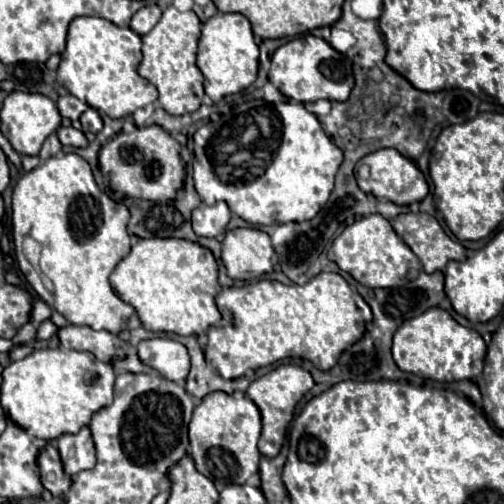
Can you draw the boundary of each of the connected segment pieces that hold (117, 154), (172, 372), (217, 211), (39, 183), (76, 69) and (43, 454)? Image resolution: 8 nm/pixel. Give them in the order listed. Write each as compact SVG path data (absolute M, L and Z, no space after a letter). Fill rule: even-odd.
M161 126L137 128L131 134L119 132L109 144L99 150L99 168L103 176L109 178L111 188L119 190L123 196L141 198L141 200L173 200L177 190L183 188L183 162L181 162L181 144L165 132Z
M153 338L145 340L137 346L137 356L141 356L143 364L157 370L163 378L179 382L185 380L191 368L189 352L181 342L169 338Z
M217 202L213 206L201 204L193 210L193 230L197 236L221 236L227 230L231 218L231 210L225 202Z
M61 152L19 178L13 190L13 242L23 278L51 310L63 314L71 324L117 334L127 328L127 320L135 312L109 284L113 268L129 254L129 210L123 204L103 206L105 196L89 164L73 152ZM27 234L43 246L37 268L21 252L21 242Z
M75 18L69 24L67 46L57 68L57 82L91 108L109 118L123 118L157 100L157 88L137 74L141 64L141 36L105 18Z
M45 446L37 454L37 466L43 488L47 488L53 496L65 496L71 484L71 478L65 476L59 452L55 446Z

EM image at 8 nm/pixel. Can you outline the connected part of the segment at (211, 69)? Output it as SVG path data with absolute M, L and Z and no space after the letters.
M215 14L209 18L203 28L197 42L197 66L203 72L203 88L205 94L219 102L225 96L237 94L251 86L257 78L257 66L259 66L259 48L253 40L251 24L241 14Z

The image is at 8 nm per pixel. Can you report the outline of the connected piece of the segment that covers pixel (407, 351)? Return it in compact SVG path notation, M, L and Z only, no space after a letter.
M429 308L421 316L415 316L401 324L393 338L393 360L403 372L417 374L421 378L431 378L437 382L457 382L457 380L473 380L483 372L487 346L483 338L471 330L461 326L451 318L449 312L441 308Z

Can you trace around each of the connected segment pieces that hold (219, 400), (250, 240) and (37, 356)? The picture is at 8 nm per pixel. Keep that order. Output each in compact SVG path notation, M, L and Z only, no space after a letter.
M225 392L207 394L199 406L193 410L193 420L189 424L189 452L195 460L197 470L207 476L217 490L227 484L245 484L249 476L259 470L259 450L257 440L261 434L261 414L253 400L233 398Z
M235 228L225 234L221 260L229 278L253 280L273 270L275 250L265 232L257 228Z
M43 348L35 350L31 356L23 360L11 362L3 370L1 406L9 414L9 418L15 424L19 424L29 436L51 442L63 434L77 434L83 426L89 426L91 416L113 402L113 382L115 382L115 370L109 364L97 362L95 356L89 352Z

